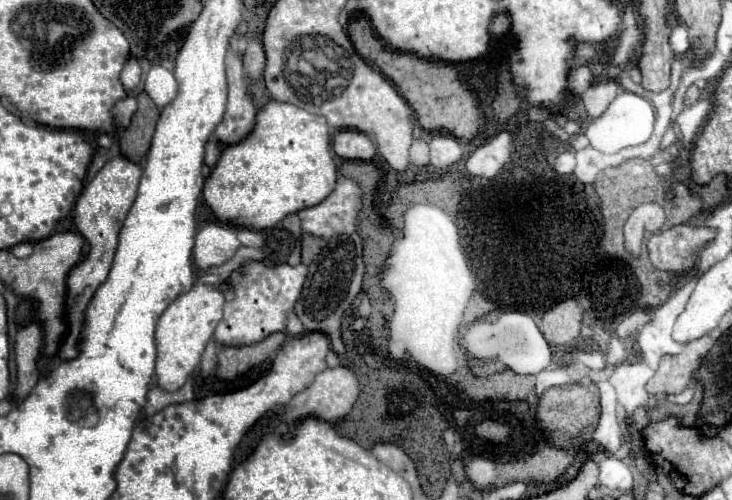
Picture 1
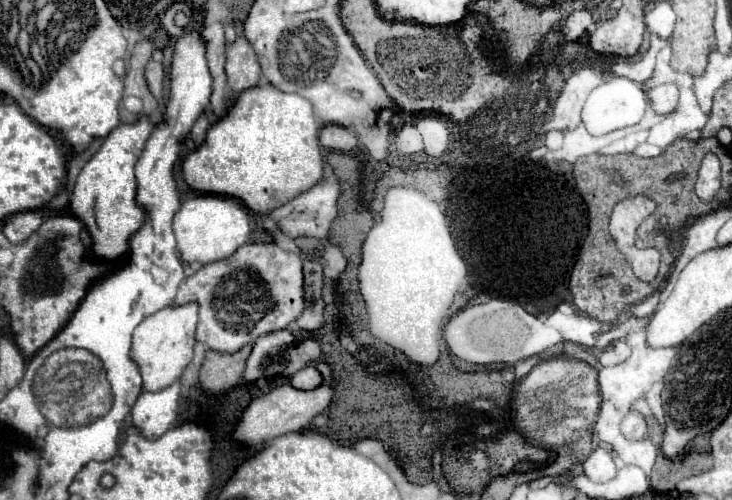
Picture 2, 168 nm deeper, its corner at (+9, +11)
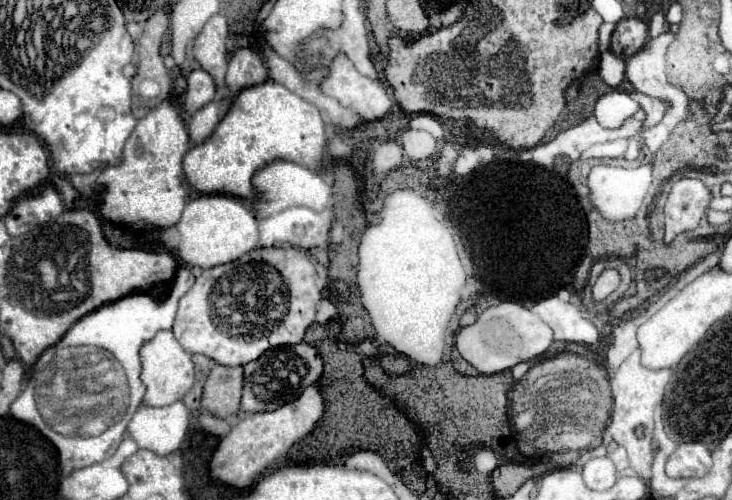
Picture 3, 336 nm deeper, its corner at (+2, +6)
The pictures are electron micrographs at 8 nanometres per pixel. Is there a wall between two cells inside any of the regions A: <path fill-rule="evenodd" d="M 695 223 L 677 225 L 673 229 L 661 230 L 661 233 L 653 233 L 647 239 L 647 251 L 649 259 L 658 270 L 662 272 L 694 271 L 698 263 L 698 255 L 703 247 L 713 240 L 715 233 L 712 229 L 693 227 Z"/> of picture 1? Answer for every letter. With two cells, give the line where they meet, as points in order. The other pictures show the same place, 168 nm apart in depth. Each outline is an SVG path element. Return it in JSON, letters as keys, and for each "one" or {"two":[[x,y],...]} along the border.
{"A":"one"}

